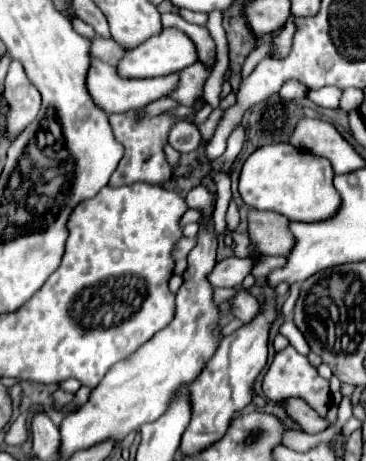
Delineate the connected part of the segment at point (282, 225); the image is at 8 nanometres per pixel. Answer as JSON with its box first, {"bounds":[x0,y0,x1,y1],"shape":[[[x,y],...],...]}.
{"bounds":[248,212,294,256],"shape":[[[248,212],[248,236],[256,252],[270,256],[286,256],[294,244],[288,230],[288,218],[276,212]]]}

